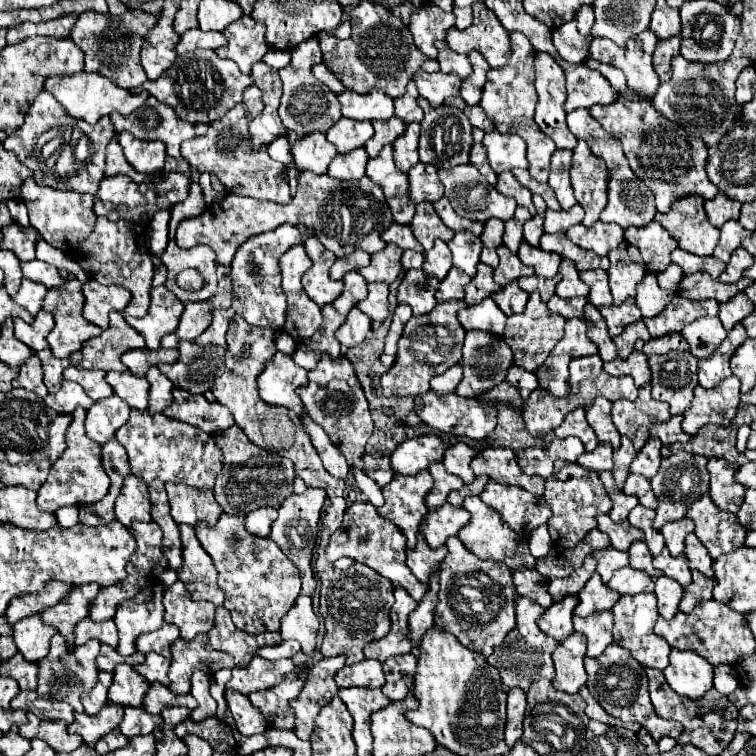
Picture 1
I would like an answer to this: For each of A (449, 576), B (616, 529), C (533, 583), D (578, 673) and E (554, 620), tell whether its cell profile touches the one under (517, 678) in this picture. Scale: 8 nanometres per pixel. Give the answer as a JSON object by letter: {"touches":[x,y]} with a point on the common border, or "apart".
{"A":{"touches":[510,631]},"B":"apart","C":{"touches":[534,600]},"D":{"touches":[553,662]},"E":{"touches":[542,630]}}

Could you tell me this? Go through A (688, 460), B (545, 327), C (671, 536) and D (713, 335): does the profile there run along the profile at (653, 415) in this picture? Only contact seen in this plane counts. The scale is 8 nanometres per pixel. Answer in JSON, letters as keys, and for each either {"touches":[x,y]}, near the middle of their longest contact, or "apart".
{"A":"apart","B":"apart","C":"apart","D":"apart"}

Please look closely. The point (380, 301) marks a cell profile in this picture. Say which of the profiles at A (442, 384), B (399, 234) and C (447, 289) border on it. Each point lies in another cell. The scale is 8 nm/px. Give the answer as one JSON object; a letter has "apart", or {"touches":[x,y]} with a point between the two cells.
{"A":"apart","B":"apart","C":"apart"}

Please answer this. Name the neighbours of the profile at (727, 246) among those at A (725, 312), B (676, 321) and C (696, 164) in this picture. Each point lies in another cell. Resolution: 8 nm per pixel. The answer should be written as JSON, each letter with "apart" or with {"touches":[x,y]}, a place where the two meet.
{"A":"apart","B":"apart","C":"apart"}

